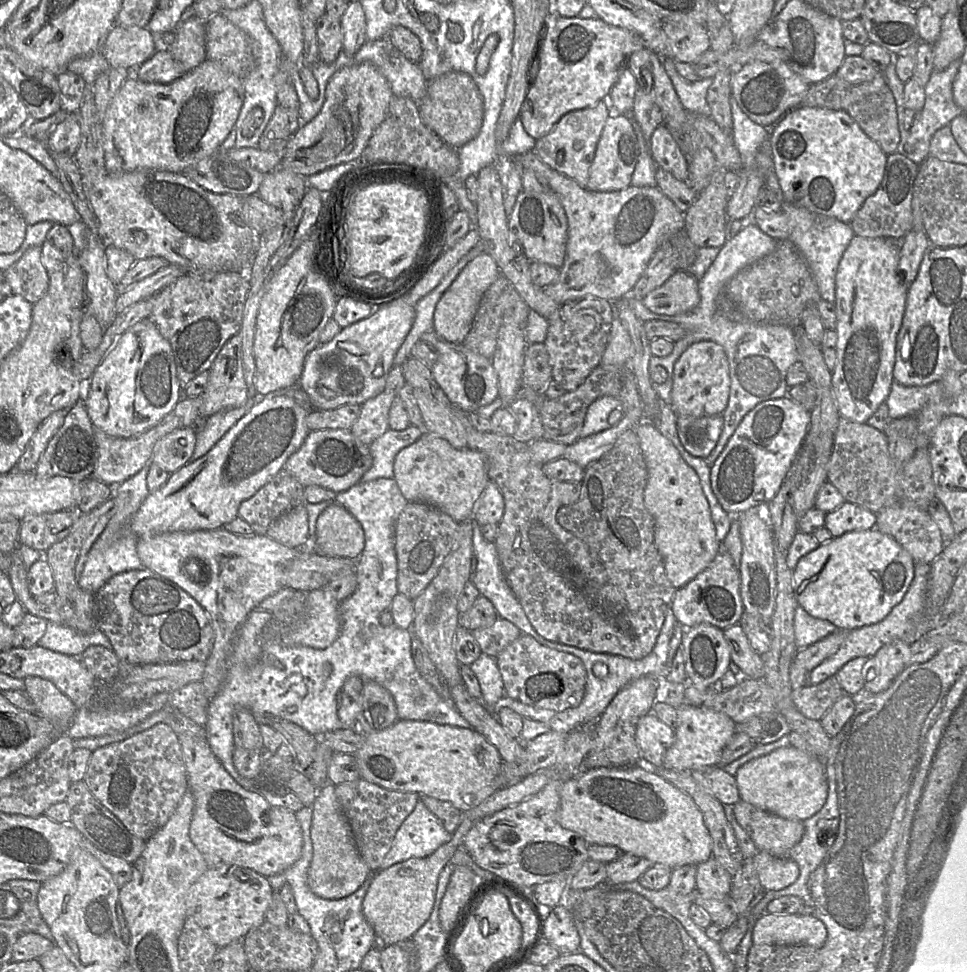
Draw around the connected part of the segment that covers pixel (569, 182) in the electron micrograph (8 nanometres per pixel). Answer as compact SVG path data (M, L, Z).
M534 152L512 158L514 157L522 169L522 174L524 170L531 170L546 179L552 192L559 197L567 216L568 239L565 260L559 269L558 279L544 288L545 293L561 306L584 297L597 297L615 302L629 296L654 253L672 236L684 230L684 213L657 186L631 185L618 191L589 191L575 180L550 168Z

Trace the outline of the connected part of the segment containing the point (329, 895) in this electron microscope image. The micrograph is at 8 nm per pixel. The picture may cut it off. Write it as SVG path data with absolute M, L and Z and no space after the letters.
M328 783L318 790L312 805L311 840L313 857L308 870L310 890L320 898L337 900L356 892L371 875L361 857L350 824L336 798L335 786Z

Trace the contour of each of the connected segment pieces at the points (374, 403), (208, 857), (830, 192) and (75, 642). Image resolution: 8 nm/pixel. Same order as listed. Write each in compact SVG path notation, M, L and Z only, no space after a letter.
M402 365L393 366L382 392L361 405L359 417L349 430L365 445L370 445L389 428L389 410L393 399L402 387L406 387Z
M182 734L178 738L182 747L182 753L186 765L188 790L192 793L192 796L194 798L194 813L190 824L189 836L192 843L196 846L196 848L204 857L208 866L249 868L265 877L271 877L273 875L279 874L292 866L300 858L303 847L302 830L297 821L295 812L292 812L283 807L275 807L271 805L259 793L248 791L244 789L241 785L239 785L235 781L235 779L225 770L219 760L215 757L207 740L199 740L197 738L192 738L191 736L188 736L186 734Z
M797 107L785 114L770 128L770 146L784 200L845 223L853 220L863 202L878 189L888 156L845 110L820 107Z
M48 621L45 634L37 645L73 657L80 657L92 645L112 649L109 638L98 628L89 633L80 633L52 621Z

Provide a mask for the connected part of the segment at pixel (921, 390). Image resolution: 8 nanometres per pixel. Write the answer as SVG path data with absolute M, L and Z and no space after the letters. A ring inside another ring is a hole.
M893 380L886 399L890 419L916 415L939 389L938 381L927 386L904 386Z

